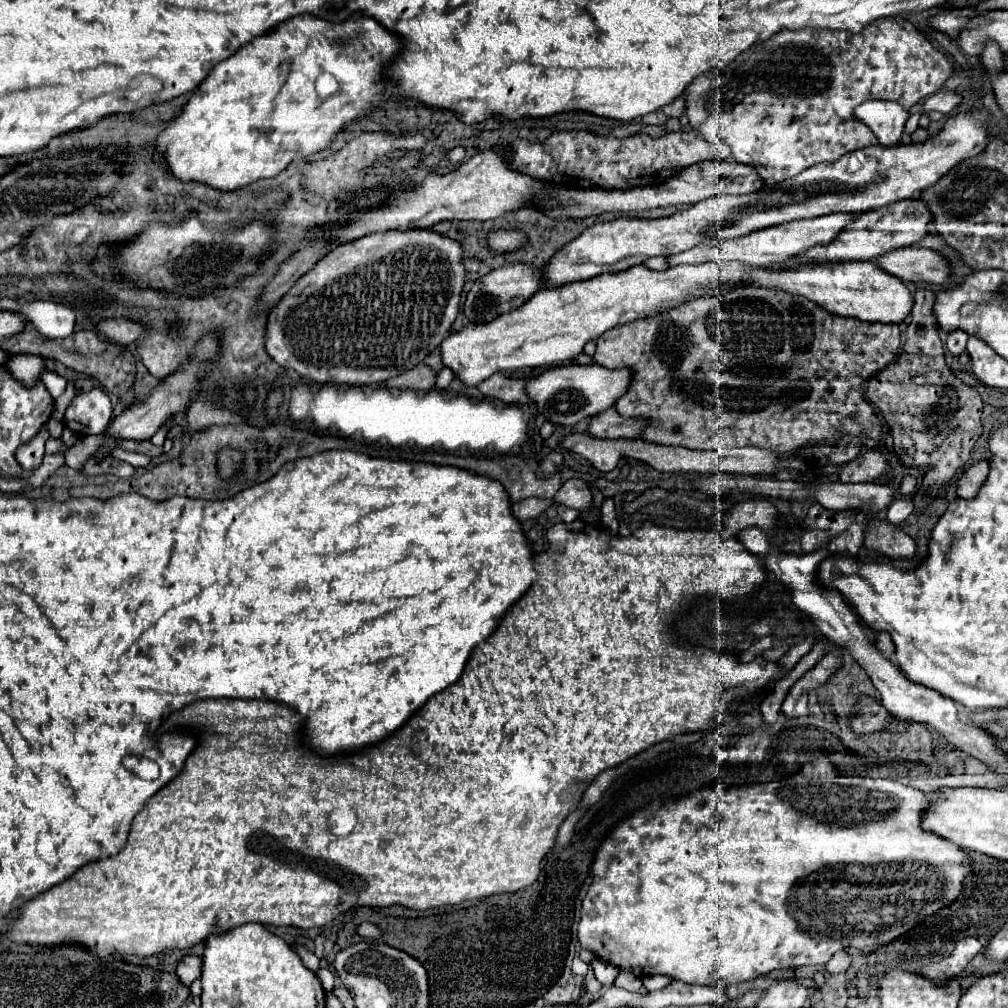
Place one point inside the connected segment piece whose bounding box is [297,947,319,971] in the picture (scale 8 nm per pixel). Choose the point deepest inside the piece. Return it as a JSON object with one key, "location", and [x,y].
{"location":[309,960]}

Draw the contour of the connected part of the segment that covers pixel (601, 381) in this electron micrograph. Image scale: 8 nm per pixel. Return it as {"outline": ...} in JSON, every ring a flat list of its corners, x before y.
{"outline":[[557,365,527,381,527,395,535,401,537,411,555,425,575,425,581,419,593,417,617,401,627,391,631,373,627,369,607,369,601,365]]}

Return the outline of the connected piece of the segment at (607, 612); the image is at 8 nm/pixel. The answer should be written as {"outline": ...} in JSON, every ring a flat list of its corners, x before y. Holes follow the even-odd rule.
{"outline":[[753,499,739,503,727,517,725,527,721,529,689,529,677,531,657,525,643,525,641,537,619,537,607,533,601,525,589,525,581,519,573,523,565,523,565,535,559,535,553,541,553,553,543,551,545,561,539,561,537,579,529,587,529,591,511,605,509,613,499,621,495,633,479,643,471,657,465,663,465,671,457,683,443,689,441,693,433,695,411,719,403,723,395,733,387,739,335,757,325,757,307,747,303,737,304,719,293,711,291,707,275,701,243,701,243,699,207,699,199,703,191,703,181,711,175,711,167,721,161,725,159,733,181,729,189,731,197,737,195,749,189,753,181,775,171,779,159,793,155,793,149,803,139,811,133,819,127,845,113,857,105,861,97,861,79,869,71,879,55,885,53,889,39,893,31,901,19,907,17,917,1,931,3,939,29,943,29,945,45,945,45,947,59,947,59,945,79,945,95,953,95,957,103,959,107,955,119,953,137,955,137,957,151,957,159,955,169,949,189,949,197,943,205,943,207,935,211,933,225,933,233,927,243,923,261,923,261,925,275,925,275,927,323,927,331,923,341,913,353,907,391,907,391,905,405,905,409,909,431,909,441,905,455,905,469,899,489,897,493,893,515,893,533,885,541,873,541,861,551,851,557,841,557,829,565,821,565,817,579,805,585,787,605,769,611,769,641,751,657,745,669,737,679,733,693,733,693,731,707,731,715,729,717,717,725,715,727,719,733,717,731,705,739,699,757,697,763,687,771,683,771,679,781,671,777,663,763,661,757,657,751,663,739,663,735,655,715,655,711,649,693,649,693,647,679,647,675,637,671,635,671,621,675,615,683,613,685,607,699,595,713,593,723,600,733,600,741,596,756,592,765,580,764,558,753,557,739,541,735,541,735,533,749,525,757,525,771,535,771,541,777,543,779,539,773,533,777,521,777,511,769,501],[333,807,353,807,359,821,357,827,347,837,331,837,327,829,327,815]]}

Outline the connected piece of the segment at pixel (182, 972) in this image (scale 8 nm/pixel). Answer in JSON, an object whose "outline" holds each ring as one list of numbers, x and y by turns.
{"outline":[[195,955,183,957,179,961,179,965,177,965,177,977,179,977,179,981,185,987,189,987,195,979,201,979,201,965,203,965,203,961,199,957,195,957]]}

